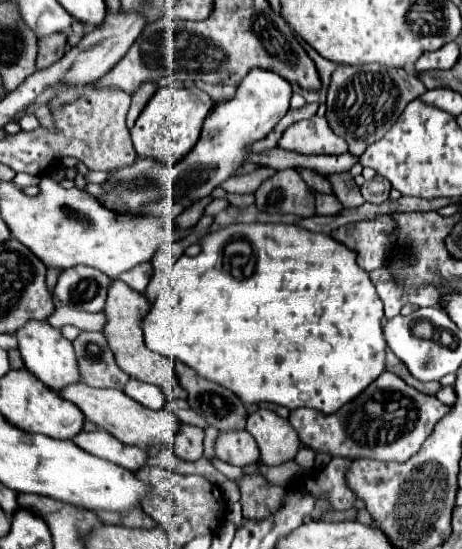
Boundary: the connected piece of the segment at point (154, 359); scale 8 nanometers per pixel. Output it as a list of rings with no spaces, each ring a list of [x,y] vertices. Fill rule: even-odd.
[[[113,279],[111,285],[109,285],[109,291],[107,291],[107,303],[105,303],[105,309],[103,309],[103,315],[107,317],[107,323],[105,323],[105,327],[103,327],[103,335],[105,335],[107,341],[109,341],[109,347],[111,347],[113,355],[115,355],[117,365],[119,365],[129,377],[135,377],[135,379],[139,379],[139,381],[157,385],[157,387],[167,395],[167,399],[185,397],[185,391],[183,391],[183,387],[179,385],[179,379],[177,379],[177,375],[175,375],[173,361],[167,359],[165,355],[159,355],[159,353],[147,349],[145,343],[143,343],[141,321],[143,321],[143,317],[147,315],[147,311],[149,311],[149,301],[143,297],[143,293],[131,291],[123,281]]]

